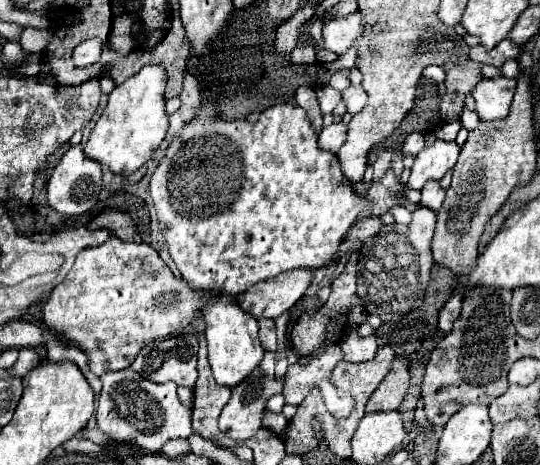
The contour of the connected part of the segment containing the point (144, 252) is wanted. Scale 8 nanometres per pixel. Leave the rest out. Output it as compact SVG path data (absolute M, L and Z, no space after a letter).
M113 235L103 245L85 249L77 255L63 283L53 289L49 301L43 305L43 323L71 345L77 345L89 357L89 369L103 375L107 371L131 367L145 343L157 337L175 337L175 331L185 329L201 307L201 295L191 291L183 279L177 279L151 245L125 243Z

